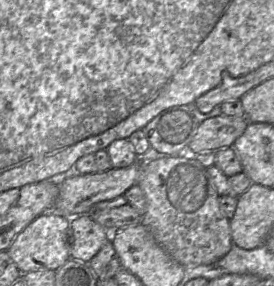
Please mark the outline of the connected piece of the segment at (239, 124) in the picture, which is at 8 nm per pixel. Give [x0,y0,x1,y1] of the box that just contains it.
[188,115,248,155]

